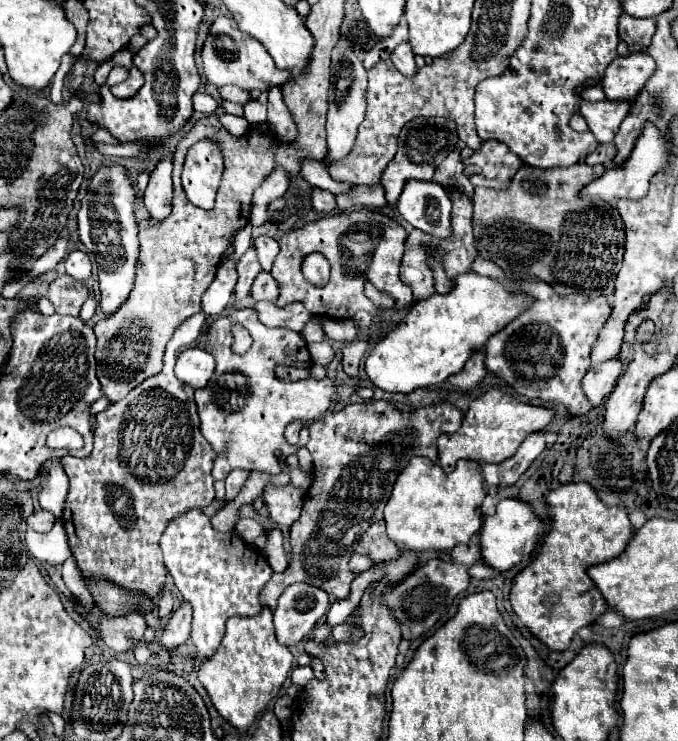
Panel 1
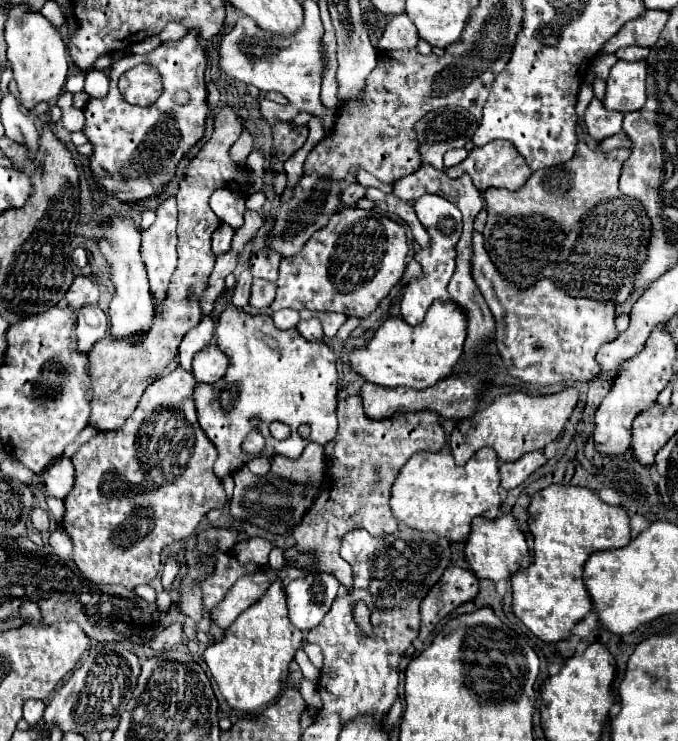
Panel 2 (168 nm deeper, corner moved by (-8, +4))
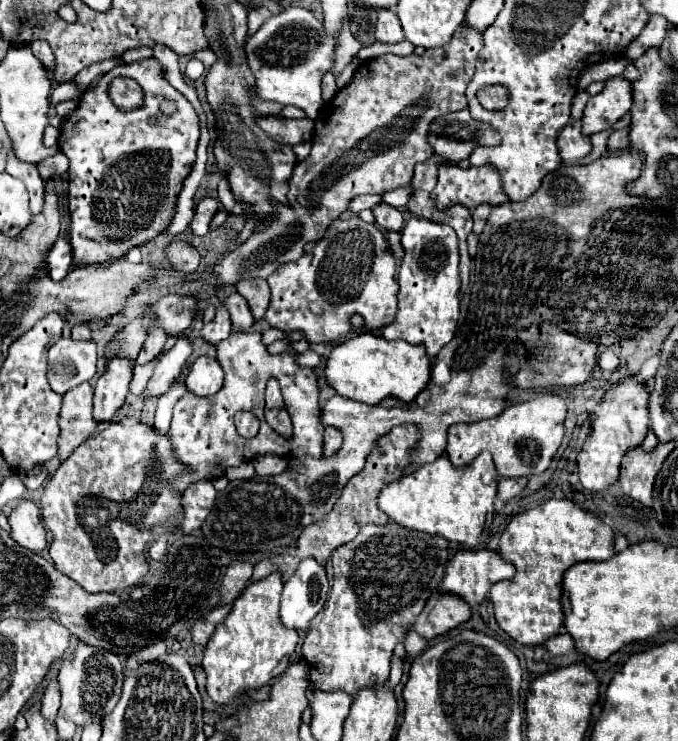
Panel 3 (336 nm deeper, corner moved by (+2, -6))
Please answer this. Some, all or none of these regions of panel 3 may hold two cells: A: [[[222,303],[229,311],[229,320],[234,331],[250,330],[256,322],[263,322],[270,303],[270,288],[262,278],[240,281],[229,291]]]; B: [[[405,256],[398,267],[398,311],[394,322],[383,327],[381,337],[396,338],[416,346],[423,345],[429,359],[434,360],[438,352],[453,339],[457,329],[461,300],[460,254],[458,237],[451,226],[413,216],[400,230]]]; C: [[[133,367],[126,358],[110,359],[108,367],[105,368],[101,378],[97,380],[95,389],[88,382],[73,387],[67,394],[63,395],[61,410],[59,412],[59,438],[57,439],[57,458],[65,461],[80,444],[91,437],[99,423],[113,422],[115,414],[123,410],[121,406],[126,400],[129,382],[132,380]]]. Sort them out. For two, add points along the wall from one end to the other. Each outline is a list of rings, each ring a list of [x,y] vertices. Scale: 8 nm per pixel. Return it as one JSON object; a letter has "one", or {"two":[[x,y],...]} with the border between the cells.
{"A":{"two":[[233,289],[245,300],[252,317],[257,321]]},"B":"one","C":{"two":[[94,390],[92,416],[98,423]]}}

